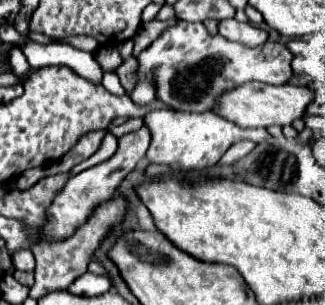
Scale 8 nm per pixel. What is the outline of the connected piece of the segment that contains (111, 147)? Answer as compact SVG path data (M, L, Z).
M107 131L98 151L88 159L74 166L69 173L74 176L90 167L100 164L114 155L117 150L118 139Z

